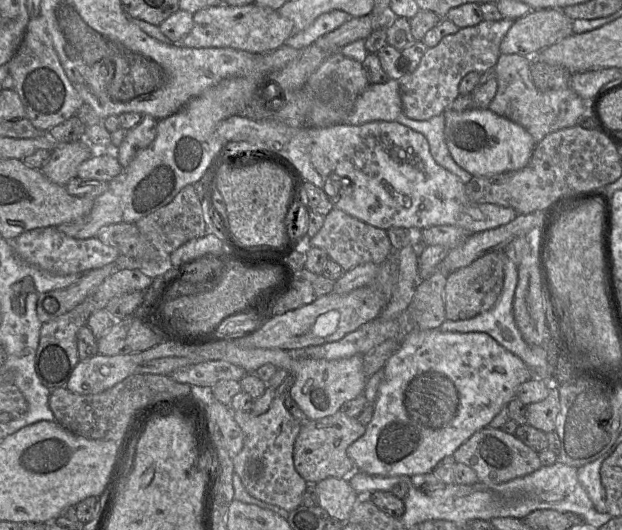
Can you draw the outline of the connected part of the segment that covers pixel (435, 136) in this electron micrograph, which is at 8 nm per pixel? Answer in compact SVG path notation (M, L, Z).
M403 112L397 117L398 123L413 129L425 136L429 143L430 152L434 160L442 167L457 175L464 184L468 183L473 175L460 167L452 158L445 141L444 115L438 115L428 120L418 121L408 118Z

